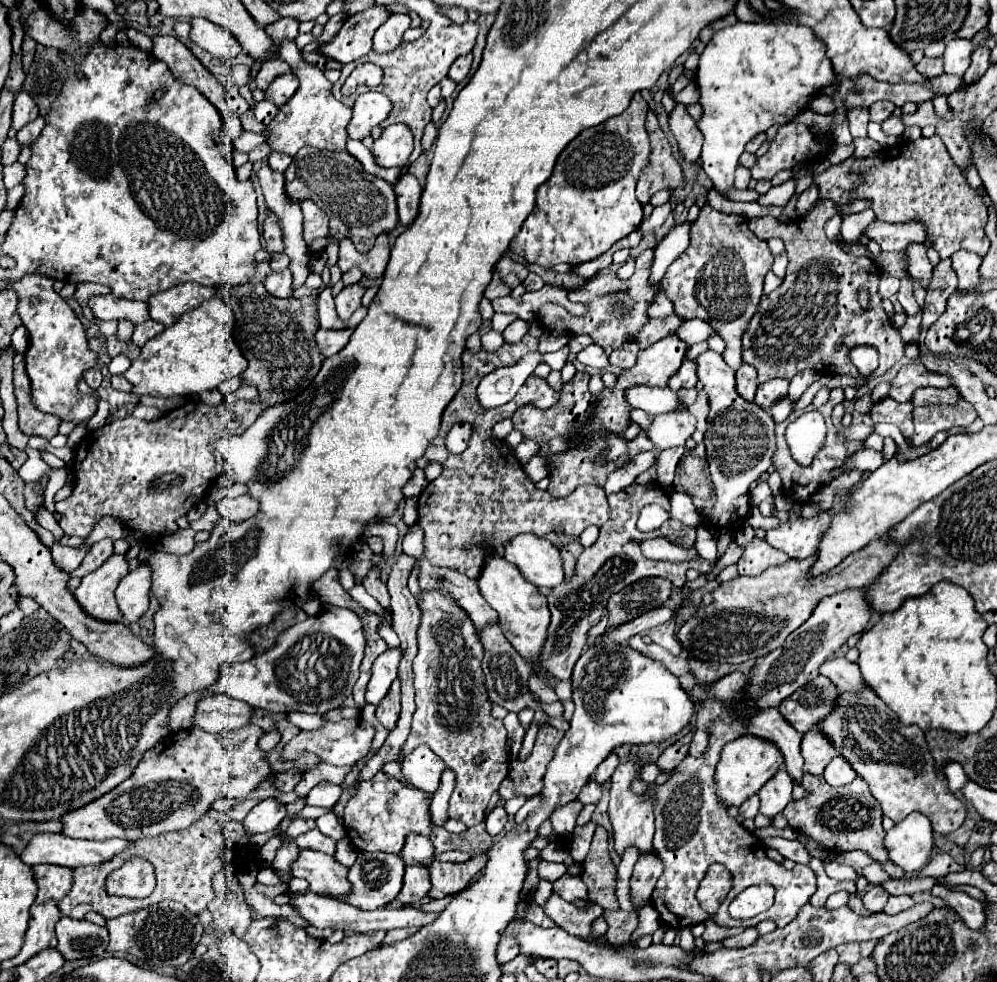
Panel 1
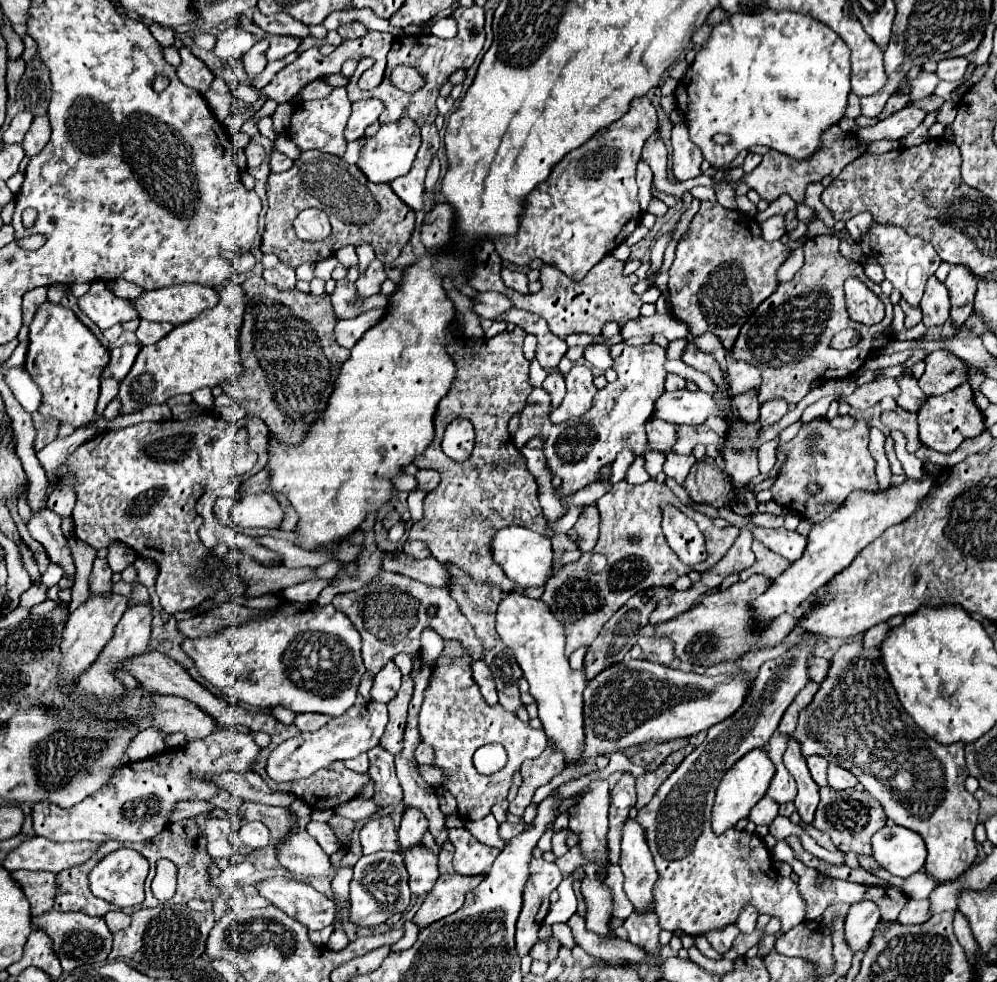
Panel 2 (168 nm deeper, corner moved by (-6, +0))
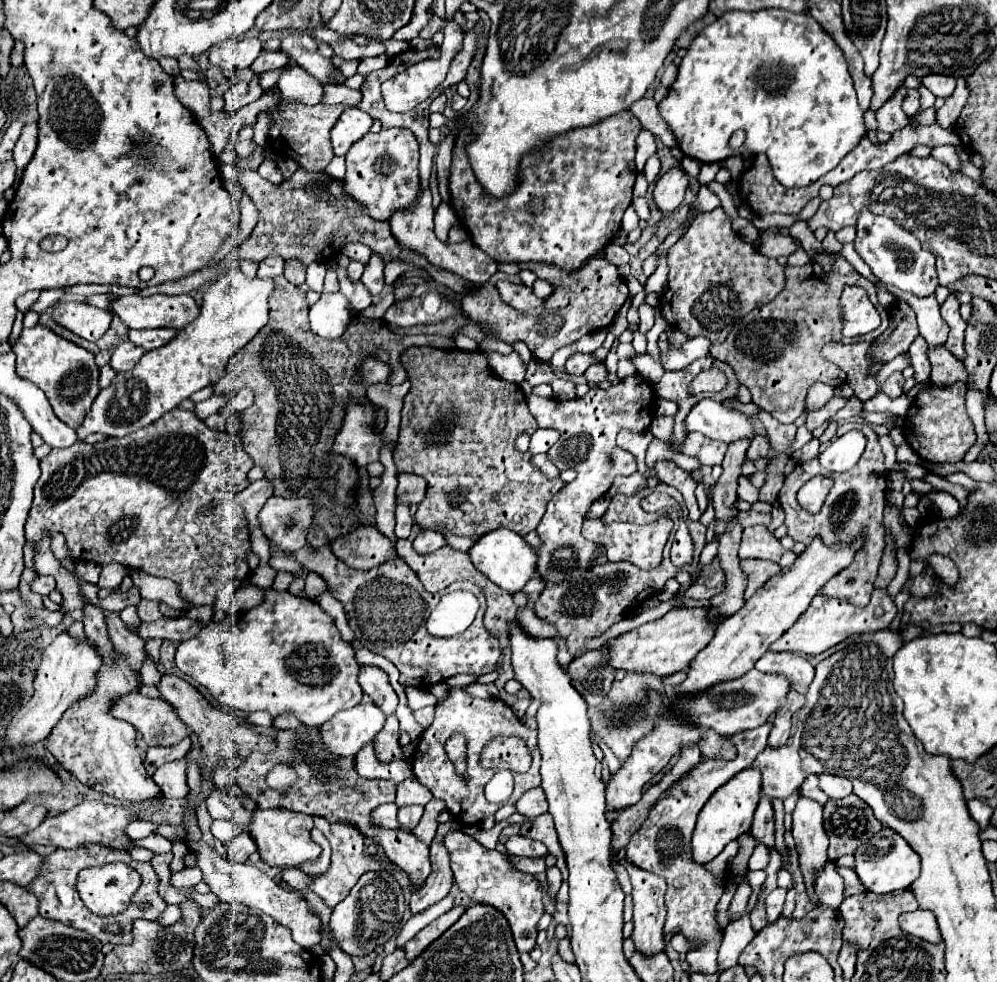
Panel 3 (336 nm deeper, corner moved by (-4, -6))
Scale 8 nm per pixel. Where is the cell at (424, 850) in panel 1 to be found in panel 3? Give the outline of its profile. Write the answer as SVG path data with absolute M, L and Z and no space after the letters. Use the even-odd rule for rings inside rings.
M406 805L406 807L398 809L398 821L402 823L402 827L414 829L418 825L422 813L424 813L422 805Z

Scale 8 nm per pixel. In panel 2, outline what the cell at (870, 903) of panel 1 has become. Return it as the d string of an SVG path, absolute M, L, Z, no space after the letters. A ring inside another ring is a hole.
M868 899L850 907L846 917L846 941L854 953L868 947L872 931L876 929L878 921L880 921L880 909Z

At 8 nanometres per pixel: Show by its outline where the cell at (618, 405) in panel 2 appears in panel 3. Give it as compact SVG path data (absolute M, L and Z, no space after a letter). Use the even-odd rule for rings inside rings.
M632 375L608 389L590 387L590 391L582 399L558 401L526 395L526 401L530 413L538 421L538 427L552 427L560 431L558 443L550 449L550 459L558 467L574 467L578 471L576 481L568 483L548 503L548 509L536 529L542 541L540 549L536 549L536 571L548 585L556 585L564 579L570 579L570 575L580 575L582 571L588 571L594 561L604 553L598 551L596 543L582 537L582 521L586 519L592 503L608 493L616 475L636 473L636 457L614 443L616 433L620 429L644 433L652 423L652 409L656 399L652 385L638 375ZM608 455L614 455L614 463L608 461Z

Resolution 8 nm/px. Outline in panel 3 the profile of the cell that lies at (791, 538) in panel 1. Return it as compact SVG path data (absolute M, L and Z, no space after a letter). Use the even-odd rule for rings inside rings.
M754 525L754 527L744 529L738 557L740 559L768 559L768 561L778 563L780 567L788 567L796 559L796 555L792 551L786 551L780 545L780 541L768 533L764 525Z

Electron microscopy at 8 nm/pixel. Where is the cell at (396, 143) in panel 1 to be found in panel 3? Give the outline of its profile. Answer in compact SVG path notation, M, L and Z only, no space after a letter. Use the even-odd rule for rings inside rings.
M406 129L366 133L346 153L344 193L376 221L390 221L396 211L410 211L420 197L418 143Z

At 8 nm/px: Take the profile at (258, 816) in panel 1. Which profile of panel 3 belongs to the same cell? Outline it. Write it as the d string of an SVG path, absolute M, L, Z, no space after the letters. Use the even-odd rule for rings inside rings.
M242 831L240 835L236 835L230 843L228 843L228 859L232 863L242 863L248 861L248 857L256 851L256 843L250 841L250 835L246 831Z

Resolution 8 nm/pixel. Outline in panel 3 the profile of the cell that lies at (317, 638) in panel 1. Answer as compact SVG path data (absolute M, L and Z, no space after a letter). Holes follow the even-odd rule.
M268 589L264 601L246 613L228 615L218 623L208 623L196 637L182 641L176 651L176 665L182 673L204 685L220 703L244 713L266 711L272 717L292 713L306 727L320 727L338 711L356 707L362 701L358 685L358 663L354 649L340 637L332 617L312 599L294 597L288 591Z

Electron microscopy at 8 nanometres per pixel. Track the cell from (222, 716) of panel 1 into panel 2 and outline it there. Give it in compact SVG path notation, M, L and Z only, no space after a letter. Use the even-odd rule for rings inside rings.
M154 697L154 725L164 733L184 733L188 741L202 739L216 729L214 717L184 697Z

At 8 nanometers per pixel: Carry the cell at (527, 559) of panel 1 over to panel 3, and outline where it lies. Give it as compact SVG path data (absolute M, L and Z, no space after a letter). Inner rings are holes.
M496 529L496 531L488 531L484 533L470 549L468 549L470 561L474 563L474 567L484 573L492 583L496 583L500 589L506 589L510 593L520 591L532 577L534 577L534 559L536 559L536 551L522 541L522 537L514 531L506 531L506 529Z

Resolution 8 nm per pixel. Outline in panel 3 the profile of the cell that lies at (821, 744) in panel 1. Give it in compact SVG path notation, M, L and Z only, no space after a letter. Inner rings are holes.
M808 775L806 781L804 781L802 787L800 787L800 793L802 793L804 797L808 797L808 799L814 799L814 801L820 803L820 805L824 805L824 803L828 801L828 795L822 793L820 787L818 787L818 775Z

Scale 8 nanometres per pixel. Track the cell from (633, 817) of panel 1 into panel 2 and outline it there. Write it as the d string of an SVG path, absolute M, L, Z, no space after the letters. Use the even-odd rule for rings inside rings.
M628 817L622 829L622 853L620 853L620 869L624 873L624 891L628 899L634 903L636 911L646 911L654 907L654 881L658 877L652 851L646 841L644 827Z

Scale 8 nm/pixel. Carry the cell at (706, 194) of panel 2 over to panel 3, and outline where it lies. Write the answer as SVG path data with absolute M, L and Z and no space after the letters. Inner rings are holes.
M652 155L644 167L644 175L646 175L648 183L652 183L658 177L658 173L660 173L660 159L658 159L658 155Z

